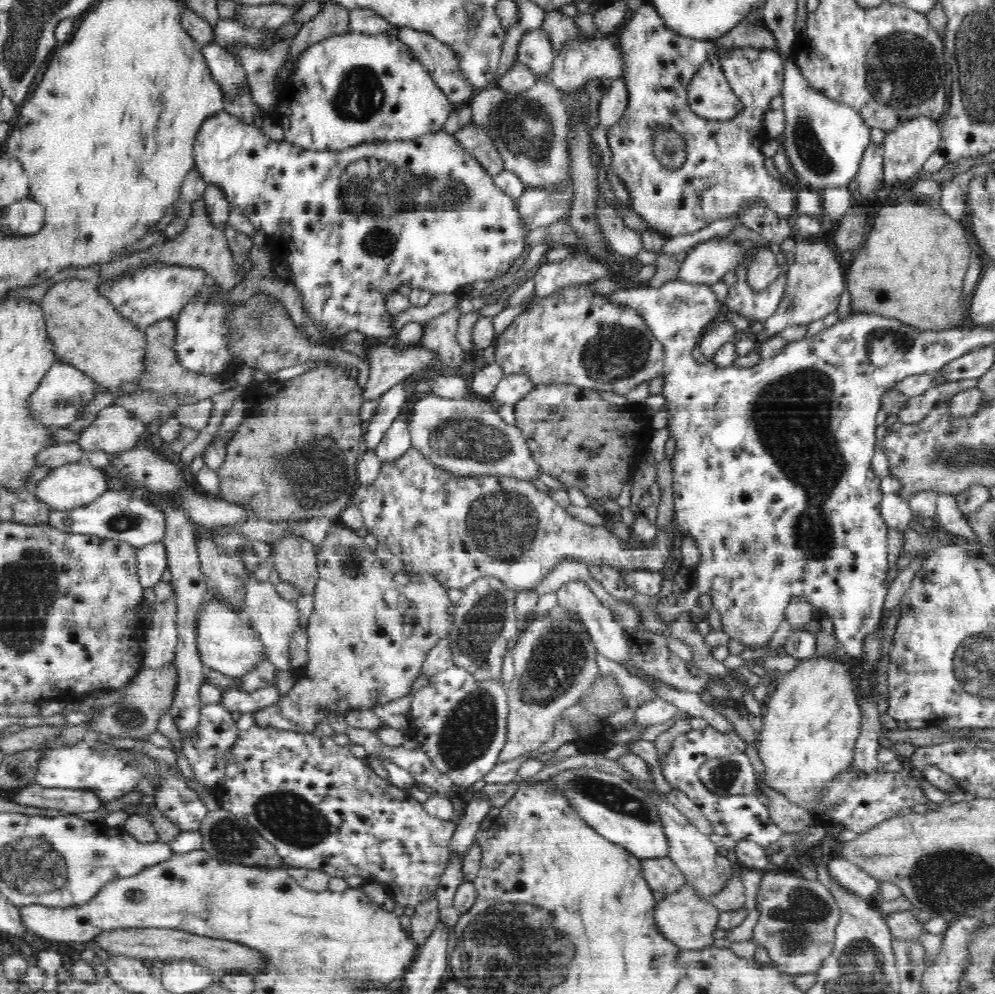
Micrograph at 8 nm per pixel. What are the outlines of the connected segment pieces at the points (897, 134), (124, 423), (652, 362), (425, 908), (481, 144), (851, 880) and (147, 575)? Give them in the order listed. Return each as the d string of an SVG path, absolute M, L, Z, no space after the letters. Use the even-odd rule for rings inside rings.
M918 117L902 124L883 138L882 172L885 182L906 180L920 172L924 172L924 164L930 155L937 151L941 142L941 128L930 117Z
M114 404L106 406L96 419L81 431L77 443L85 452L103 450L110 459L130 450L147 435L146 425L130 415L130 411Z
M578 283L558 288L519 314L498 336L494 359L505 376L527 376L535 387L540 384L570 384L583 391L614 390L618 394L628 394L632 386L644 380L653 382L663 372L665 351L663 344L652 335L644 317L637 310L607 300L597 292L582 290Z
M436 896L424 899L417 904L414 914L411 916L410 936L413 938L417 949L421 949L427 940L433 935L433 930L440 920L440 909Z
M474 122L458 130L454 137L468 151L468 154L476 157L476 161L488 171L490 176L495 177L504 170L502 157L494 146L494 139L490 138L483 128L475 127Z
M840 856L831 857L829 870L830 877L834 878L838 885L842 885L842 888L848 888L850 892L856 892L858 896L866 899L876 899L880 882L850 860Z
M158 541L137 547L136 560L139 583L143 586L143 588L153 587L162 580L162 573L167 569L167 552L165 544L163 541Z

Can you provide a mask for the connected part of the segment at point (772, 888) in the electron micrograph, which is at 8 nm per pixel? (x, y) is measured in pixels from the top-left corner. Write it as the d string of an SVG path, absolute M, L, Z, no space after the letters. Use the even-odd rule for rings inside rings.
M795 869L763 872L759 875L761 882L756 898L759 915L753 926L751 941L764 947L771 962L782 972L788 972L792 976L815 975L821 964L834 952L835 930L841 918L840 907L834 895L818 879L807 880Z

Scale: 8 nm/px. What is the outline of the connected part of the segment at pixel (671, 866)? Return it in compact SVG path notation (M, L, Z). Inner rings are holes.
M669 856L662 859L641 859L641 862L644 878L652 891L673 893L686 884L685 875Z

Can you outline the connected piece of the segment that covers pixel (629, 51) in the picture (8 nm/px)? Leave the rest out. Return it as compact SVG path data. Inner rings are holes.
M650 1L641 4L640 8L634 11L631 16L625 20L618 36L614 38L614 43L617 48L619 48L619 53L621 54L623 62L621 79L627 84L629 99L625 108L625 113L621 118L622 120L618 120L618 124L614 124L614 128L610 128L607 132L610 152L612 152L610 168L612 168L612 172L619 177L622 184L625 186L625 189L629 192L631 208L638 214L638 216L640 215L646 222L648 222L648 228L660 232L660 234L667 238L678 236L678 234L690 234L696 232L696 230L700 230L700 228L704 228L704 226L710 224L710 222L714 222L714 220L734 216L742 207L751 205L755 200L760 200L761 204L776 212L776 214L783 219L793 218L796 214L796 188L786 185L780 179L774 179L768 175L768 170L764 167L764 160L766 160L766 157L764 157L764 154L760 151L760 147L768 141L768 137L764 130L765 127L762 125L762 114L764 114L766 110L771 109L770 100L781 94L785 79L785 61L778 52L774 49L757 49L752 47L722 49L722 47L718 47L712 39L690 39L686 38L684 35L674 34L674 31L666 27L666 23L662 22L662 16L658 15L658 11L654 10L654 3ZM710 56L716 56L716 58L718 58L720 66L729 82L730 91L739 98L740 103L742 104L742 112L734 116L734 118L731 118L732 120L722 120L722 122L719 122L718 120L706 120L705 118L694 114L694 111L687 100L687 92L689 90L689 84L692 82L692 77ZM658 128L670 128L674 130L674 132L679 133L687 150L686 161L683 162L683 165L675 167L673 170L662 167L662 164L660 164L660 161L658 161L658 158L654 155L654 139L652 139L652 136L654 136L654 133L657 132Z

